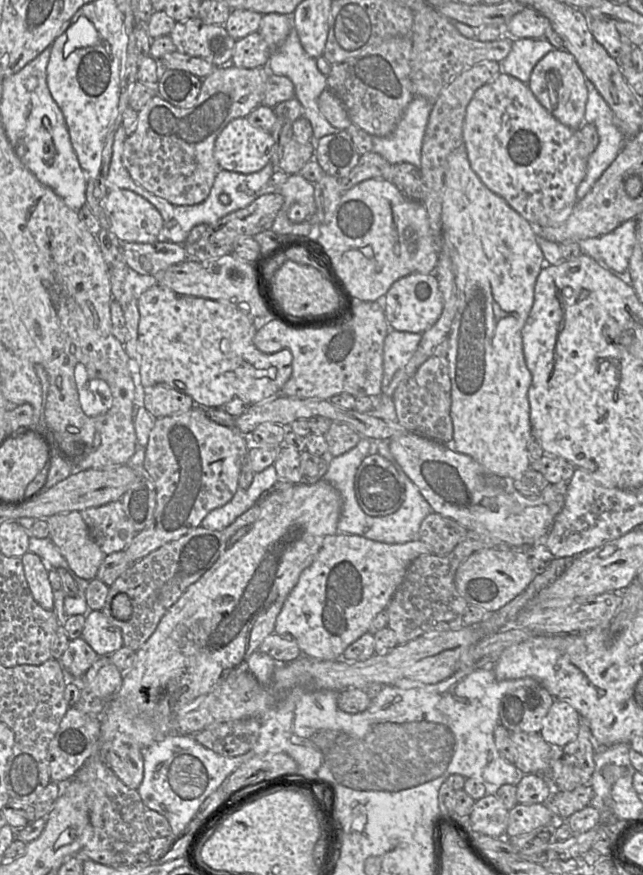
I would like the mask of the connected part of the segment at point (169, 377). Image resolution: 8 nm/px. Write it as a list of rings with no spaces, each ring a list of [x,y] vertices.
[[[157,283],[141,293],[137,305],[140,315],[137,351],[139,375],[143,388],[155,385],[168,386],[190,396],[195,405],[203,408],[222,408],[235,398],[248,404],[256,404],[281,395],[282,387],[292,374],[292,353],[288,349],[273,354],[259,351],[253,343],[259,322],[235,305],[179,295]]]

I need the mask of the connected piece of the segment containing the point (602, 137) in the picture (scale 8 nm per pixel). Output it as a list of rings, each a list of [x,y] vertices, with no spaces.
[[[585,80],[588,99],[585,108],[584,123],[593,124],[599,135],[595,151],[587,159],[586,175],[577,188],[578,201],[592,189],[606,169],[616,159],[627,142],[627,137],[618,126],[618,121],[596,87]]]

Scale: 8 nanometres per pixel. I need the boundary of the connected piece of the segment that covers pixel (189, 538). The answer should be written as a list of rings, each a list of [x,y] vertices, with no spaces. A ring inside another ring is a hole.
[[[278,480],[264,491],[256,503],[236,518],[223,530],[211,530],[199,526],[177,540],[168,542],[133,563],[111,585],[103,608],[100,610],[108,621],[121,630],[123,646],[132,650],[141,647],[156,630],[161,618],[174,605],[189,586],[198,581],[219,557],[228,549],[230,538],[242,527],[252,525],[260,515],[263,501],[275,490],[286,490],[294,483]],[[119,593],[125,593],[132,605],[132,614],[128,620],[117,619],[112,612],[112,601]]]

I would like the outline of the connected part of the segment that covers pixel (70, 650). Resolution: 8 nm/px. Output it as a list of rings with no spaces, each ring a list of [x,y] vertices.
[[[76,638],[70,640],[59,661],[70,679],[79,679],[98,657],[85,640]]]

